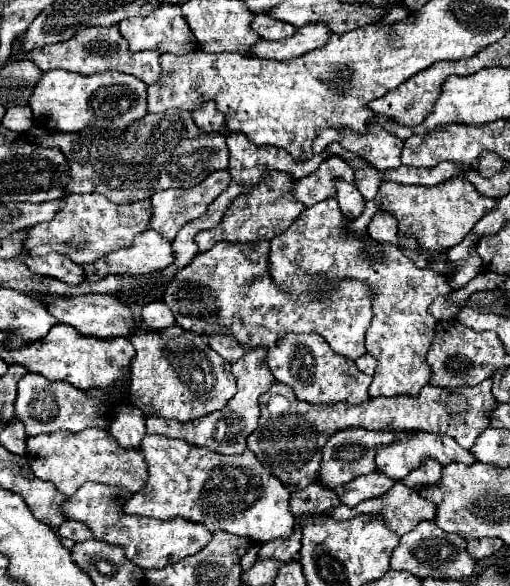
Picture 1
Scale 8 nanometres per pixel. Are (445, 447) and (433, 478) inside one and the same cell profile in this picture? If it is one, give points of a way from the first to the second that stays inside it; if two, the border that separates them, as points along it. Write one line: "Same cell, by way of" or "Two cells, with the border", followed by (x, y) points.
Two cells, with the border (402, 481), (415, 468), (420, 468), (420, 465), (430, 457), (433, 457), (435, 460), (437, 460), (437, 462), (440, 462), (443, 466)

